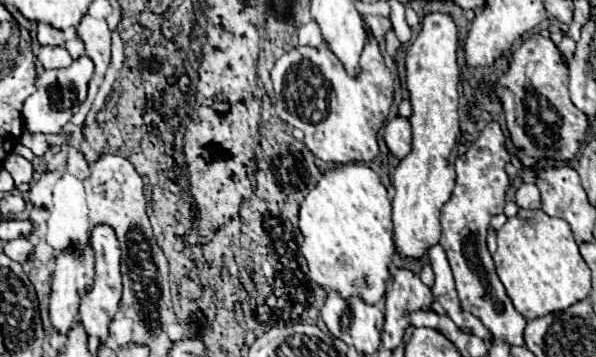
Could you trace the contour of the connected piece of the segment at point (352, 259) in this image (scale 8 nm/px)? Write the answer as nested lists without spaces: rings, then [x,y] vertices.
[[[364,163],[340,165],[326,171],[318,185],[300,203],[300,231],[302,231],[302,255],[310,269],[310,279],[322,289],[334,289],[342,299],[360,297],[368,305],[382,301],[386,291],[386,281],[390,279],[390,263],[394,255],[392,241],[392,219],[390,219],[390,197],[380,177]]]

